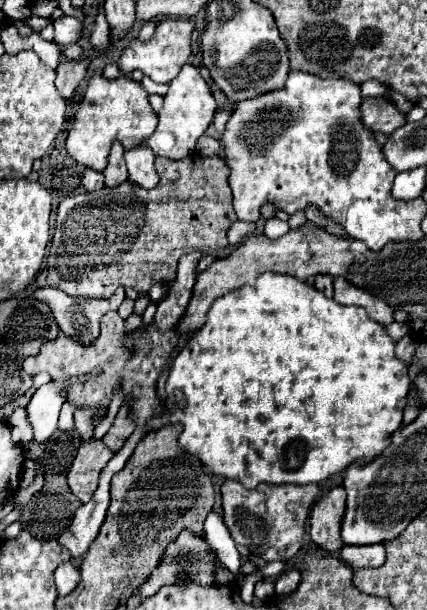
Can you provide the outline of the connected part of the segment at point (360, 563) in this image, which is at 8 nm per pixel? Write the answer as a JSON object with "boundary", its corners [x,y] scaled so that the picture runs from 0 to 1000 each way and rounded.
{"boundary":[[[895,892],[806,895],[796,902],[796,918],[806,918],[820,931],[885,931],[899,925],[904,908]]]}

